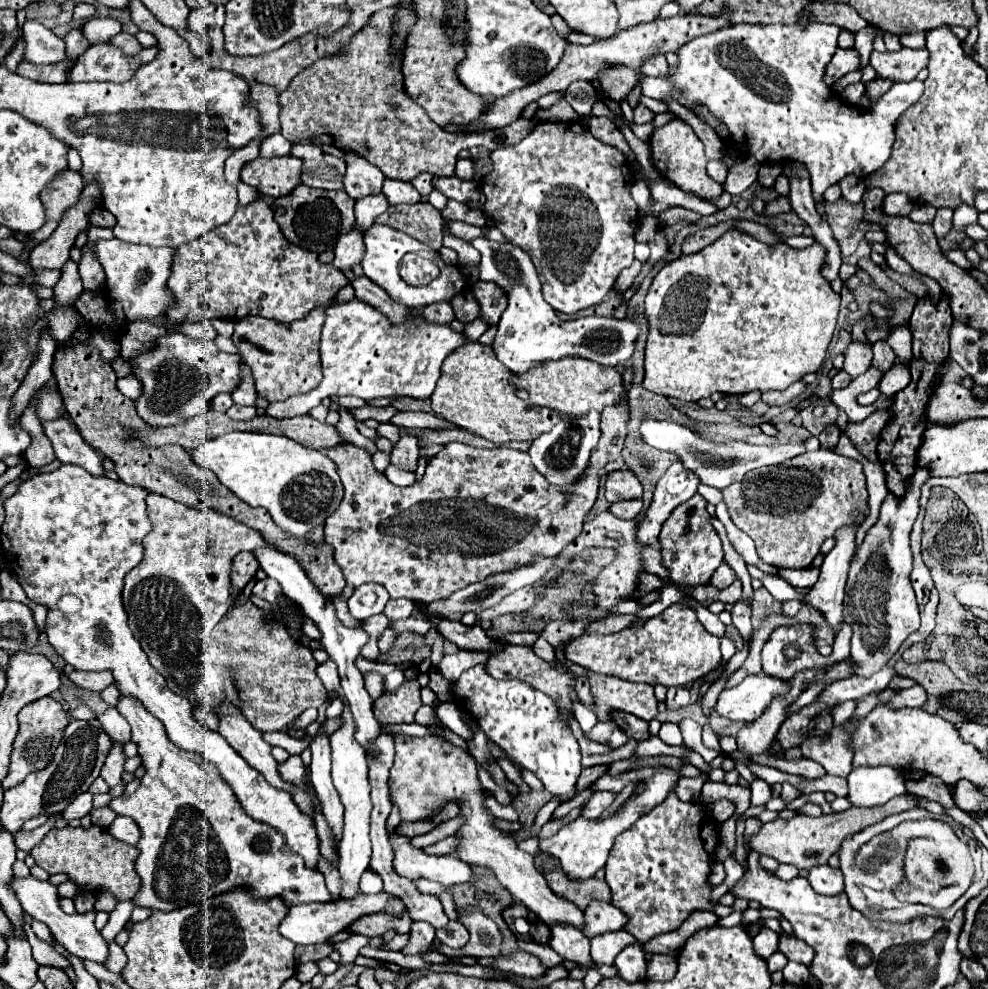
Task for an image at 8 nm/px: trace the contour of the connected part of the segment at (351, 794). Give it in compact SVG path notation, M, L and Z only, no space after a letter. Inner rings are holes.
M344 701L344 713L342 713L344 725L330 735L330 747L332 747L332 781L334 787L342 799L342 805L346 807L344 811L344 837L338 847L340 851L340 861L338 861L338 871L340 871L340 881L342 881L342 891L340 899L354 899L360 895L358 881L360 875L368 869L370 861L370 811L372 811L372 801L370 801L370 783L368 783L368 763L366 763L366 753L360 749L360 745L354 739L354 719L348 707L348 701Z

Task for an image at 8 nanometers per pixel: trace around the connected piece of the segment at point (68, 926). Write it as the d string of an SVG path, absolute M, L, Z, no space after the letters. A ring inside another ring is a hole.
M34 877L28 879L12 879L12 889L16 891L24 911L32 915L34 919L46 923L56 937L72 955L78 955L80 959L92 959L96 963L104 963L108 957L108 943L102 939L98 929L94 927L94 913L84 913L84 915L66 915L58 907L58 891L56 885L48 881L38 881Z

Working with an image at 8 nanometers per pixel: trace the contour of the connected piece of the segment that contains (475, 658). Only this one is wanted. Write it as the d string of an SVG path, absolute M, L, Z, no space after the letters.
M456 651L452 655L444 655L442 663L440 663L440 671L444 673L444 677L448 677L450 681L456 681L466 669L486 663L490 657L484 653L476 653L476 651Z

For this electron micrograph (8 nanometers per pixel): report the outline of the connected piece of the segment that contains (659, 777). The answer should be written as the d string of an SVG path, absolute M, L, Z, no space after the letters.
M660 769L656 771L652 777L644 779L644 787L642 791L638 791L638 795L626 799L614 813L610 813L608 817L602 819L584 819L582 815L570 823L566 823L556 835L548 837L548 839L540 839L538 849L542 853L550 853L552 857L560 859L566 875L570 879L588 879L594 877L598 869L602 869L606 865L608 853L614 845L616 835L620 835L622 831L626 831L632 823L636 823L636 819L640 819L640 815L646 815L646 811L654 809L656 805L660 805L676 787L680 779L680 773L676 769Z

